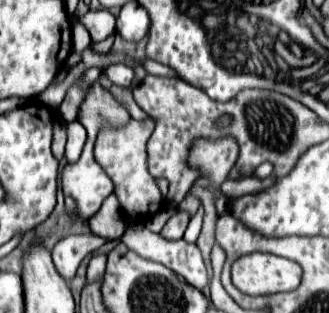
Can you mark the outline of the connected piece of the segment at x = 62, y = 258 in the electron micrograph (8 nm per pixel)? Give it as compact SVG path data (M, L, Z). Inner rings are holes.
M86 233L86 235L68 235L64 239L60 239L54 249L52 249L52 261L56 265L56 269L60 271L60 275L70 281L76 275L76 269L80 265L80 261L92 251L98 249L106 243L106 239Z

